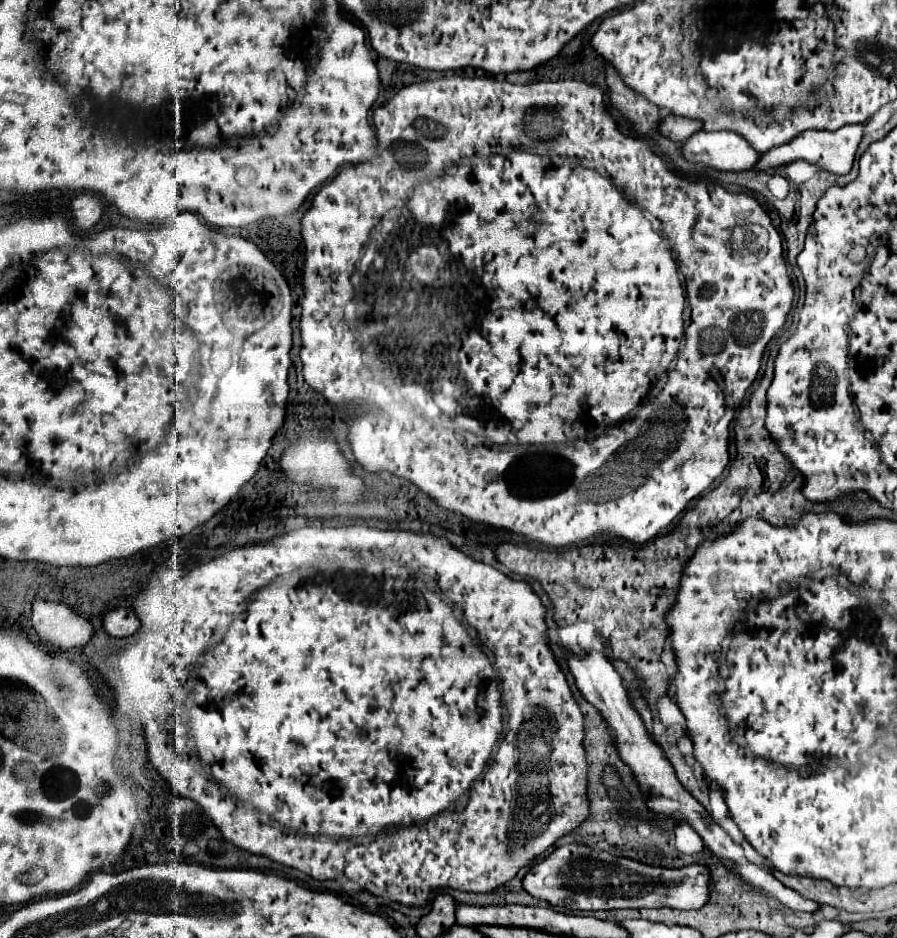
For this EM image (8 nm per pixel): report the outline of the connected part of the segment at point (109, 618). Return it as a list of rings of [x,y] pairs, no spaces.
[[[112,608],[102,616],[102,628],[114,638],[126,638],[140,628],[140,620],[132,608]]]

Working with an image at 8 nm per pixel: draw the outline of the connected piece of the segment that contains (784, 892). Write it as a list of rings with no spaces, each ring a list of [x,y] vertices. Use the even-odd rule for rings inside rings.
[[[590,652],[584,660],[580,660],[578,656],[570,656],[568,658],[568,666],[570,666],[570,672],[572,676],[576,678],[576,686],[578,690],[584,694],[584,698],[594,706],[598,708],[598,712],[602,714],[610,734],[612,734],[612,740],[614,740],[614,748],[620,756],[620,760],[630,768],[640,792],[646,798],[646,806],[654,812],[654,814],[664,814],[664,816],[676,816],[680,814],[682,818],[678,820],[678,824],[688,824],[700,838],[702,838],[702,844],[704,844],[704,850],[708,850],[710,854],[714,854],[716,858],[722,858],[722,860],[734,860],[736,864],[736,870],[738,870],[738,876],[746,882],[750,882],[752,886],[756,886],[758,890],[762,890],[764,894],[770,894],[774,896],[782,906],[794,910],[794,912],[816,912],[820,910],[820,904],[814,902],[814,900],[806,900],[802,898],[798,892],[786,888],[782,882],[778,882],[770,872],[762,870],[760,866],[752,864],[746,860],[744,856],[744,850],[742,846],[734,844],[732,838],[716,824],[712,822],[710,814],[706,812],[706,808],[694,800],[686,788],[680,784],[680,780],[676,778],[674,774],[674,768],[672,764],[668,762],[668,758],[664,756],[662,748],[652,740],[650,732],[646,730],[646,724],[642,722],[640,714],[636,712],[636,708],[632,706],[630,702],[630,696],[628,696],[628,690],[624,688],[624,682],[620,678],[620,674],[616,672],[614,664],[606,658],[606,654],[602,652]]]

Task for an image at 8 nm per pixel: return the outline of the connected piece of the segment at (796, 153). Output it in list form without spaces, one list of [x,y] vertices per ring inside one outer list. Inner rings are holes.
[[[864,122],[862,126],[842,126],[842,130],[806,130],[802,132],[798,138],[792,138],[790,142],[782,144],[782,146],[776,146],[776,148],[770,148],[762,158],[760,162],[754,166],[754,170],[776,170],[788,162],[794,162],[794,160],[806,160],[810,164],[818,164],[822,170],[828,170],[832,174],[848,174],[852,164],[854,164],[854,154],[856,154],[856,148],[858,144],[862,142],[862,136],[864,136],[864,128],[866,128],[868,122]]]

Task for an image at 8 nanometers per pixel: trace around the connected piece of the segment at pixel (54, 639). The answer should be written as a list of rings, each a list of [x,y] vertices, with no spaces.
[[[44,600],[32,604],[32,628],[42,644],[60,650],[84,648],[94,634],[94,628],[86,618],[64,604]]]

